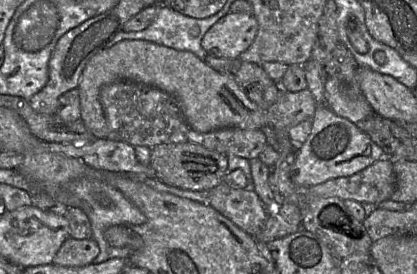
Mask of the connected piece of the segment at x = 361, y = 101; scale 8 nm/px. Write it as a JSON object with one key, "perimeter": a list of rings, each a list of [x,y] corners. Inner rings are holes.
{"perimeter":[[[328,77],[325,83],[325,100],[336,115],[355,124],[375,114],[364,97],[351,97],[346,86],[334,77]]]}

